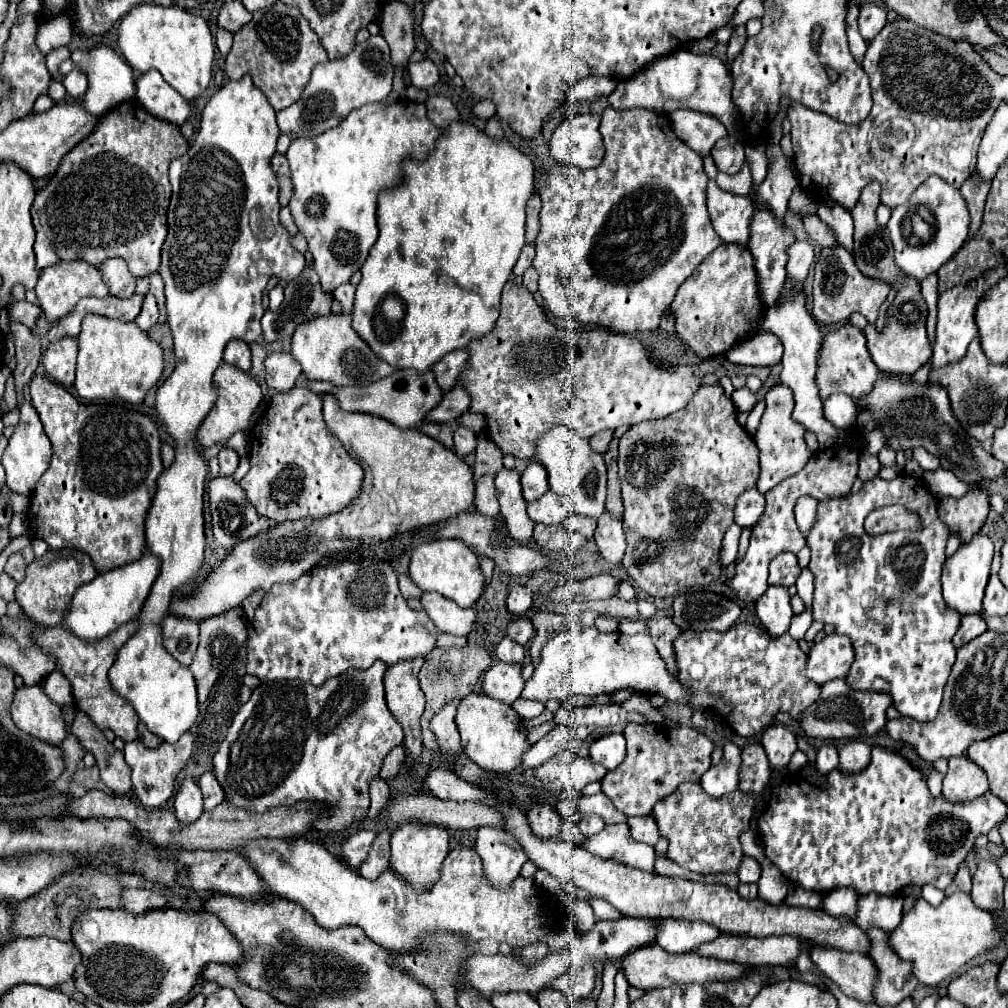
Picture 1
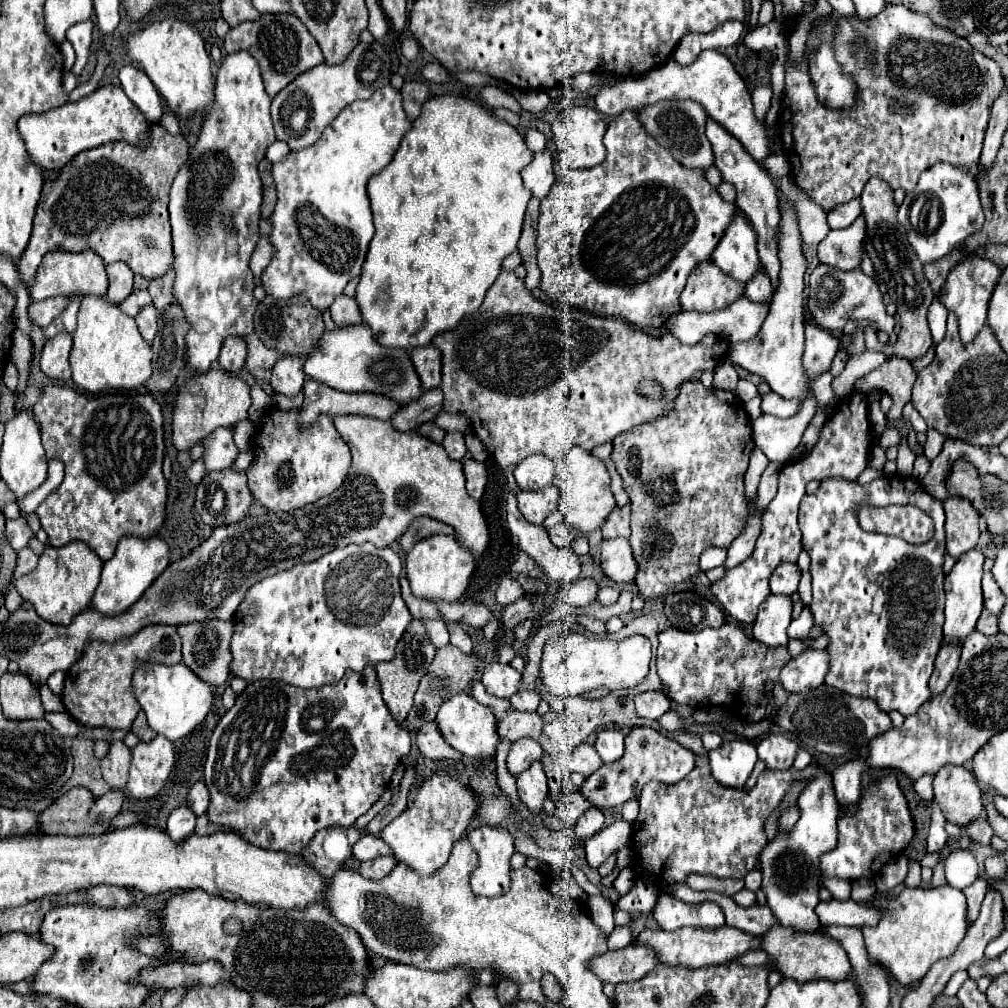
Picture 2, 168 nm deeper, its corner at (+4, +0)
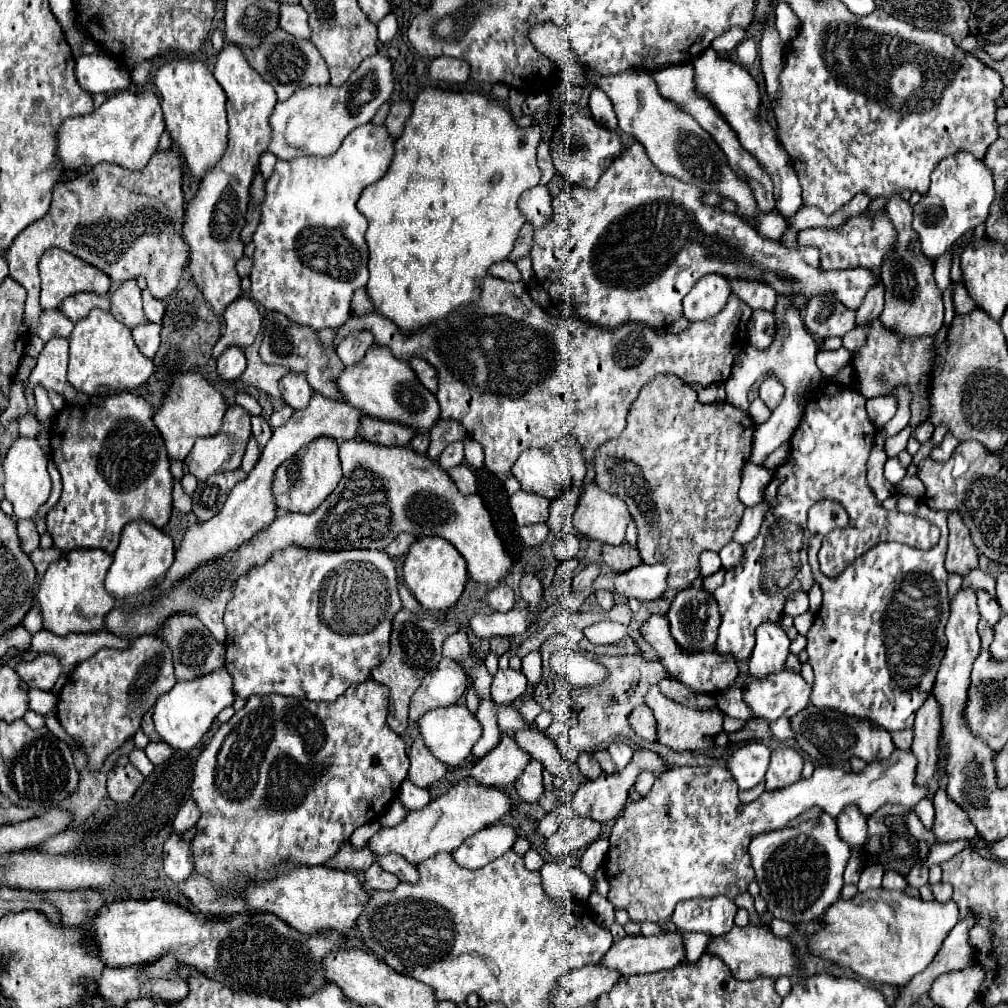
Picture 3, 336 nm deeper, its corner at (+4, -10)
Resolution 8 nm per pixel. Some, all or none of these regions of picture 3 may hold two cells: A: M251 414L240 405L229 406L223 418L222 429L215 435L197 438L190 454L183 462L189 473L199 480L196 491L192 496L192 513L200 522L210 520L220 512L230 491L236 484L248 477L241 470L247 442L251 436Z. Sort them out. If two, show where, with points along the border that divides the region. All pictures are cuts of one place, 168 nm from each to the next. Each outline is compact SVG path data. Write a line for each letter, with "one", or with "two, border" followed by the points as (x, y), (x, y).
A: two, border (240, 468), (213, 473), (199, 482)

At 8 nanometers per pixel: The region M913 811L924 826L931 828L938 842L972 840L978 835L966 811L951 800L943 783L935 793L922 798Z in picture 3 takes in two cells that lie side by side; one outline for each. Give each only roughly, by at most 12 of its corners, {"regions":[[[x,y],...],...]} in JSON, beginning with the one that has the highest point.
{"regions":[[[945,792],[931,795],[931,830],[938,842],[978,835],[966,811]],[[932,795],[914,806],[922,824],[930,829],[935,818]]]}

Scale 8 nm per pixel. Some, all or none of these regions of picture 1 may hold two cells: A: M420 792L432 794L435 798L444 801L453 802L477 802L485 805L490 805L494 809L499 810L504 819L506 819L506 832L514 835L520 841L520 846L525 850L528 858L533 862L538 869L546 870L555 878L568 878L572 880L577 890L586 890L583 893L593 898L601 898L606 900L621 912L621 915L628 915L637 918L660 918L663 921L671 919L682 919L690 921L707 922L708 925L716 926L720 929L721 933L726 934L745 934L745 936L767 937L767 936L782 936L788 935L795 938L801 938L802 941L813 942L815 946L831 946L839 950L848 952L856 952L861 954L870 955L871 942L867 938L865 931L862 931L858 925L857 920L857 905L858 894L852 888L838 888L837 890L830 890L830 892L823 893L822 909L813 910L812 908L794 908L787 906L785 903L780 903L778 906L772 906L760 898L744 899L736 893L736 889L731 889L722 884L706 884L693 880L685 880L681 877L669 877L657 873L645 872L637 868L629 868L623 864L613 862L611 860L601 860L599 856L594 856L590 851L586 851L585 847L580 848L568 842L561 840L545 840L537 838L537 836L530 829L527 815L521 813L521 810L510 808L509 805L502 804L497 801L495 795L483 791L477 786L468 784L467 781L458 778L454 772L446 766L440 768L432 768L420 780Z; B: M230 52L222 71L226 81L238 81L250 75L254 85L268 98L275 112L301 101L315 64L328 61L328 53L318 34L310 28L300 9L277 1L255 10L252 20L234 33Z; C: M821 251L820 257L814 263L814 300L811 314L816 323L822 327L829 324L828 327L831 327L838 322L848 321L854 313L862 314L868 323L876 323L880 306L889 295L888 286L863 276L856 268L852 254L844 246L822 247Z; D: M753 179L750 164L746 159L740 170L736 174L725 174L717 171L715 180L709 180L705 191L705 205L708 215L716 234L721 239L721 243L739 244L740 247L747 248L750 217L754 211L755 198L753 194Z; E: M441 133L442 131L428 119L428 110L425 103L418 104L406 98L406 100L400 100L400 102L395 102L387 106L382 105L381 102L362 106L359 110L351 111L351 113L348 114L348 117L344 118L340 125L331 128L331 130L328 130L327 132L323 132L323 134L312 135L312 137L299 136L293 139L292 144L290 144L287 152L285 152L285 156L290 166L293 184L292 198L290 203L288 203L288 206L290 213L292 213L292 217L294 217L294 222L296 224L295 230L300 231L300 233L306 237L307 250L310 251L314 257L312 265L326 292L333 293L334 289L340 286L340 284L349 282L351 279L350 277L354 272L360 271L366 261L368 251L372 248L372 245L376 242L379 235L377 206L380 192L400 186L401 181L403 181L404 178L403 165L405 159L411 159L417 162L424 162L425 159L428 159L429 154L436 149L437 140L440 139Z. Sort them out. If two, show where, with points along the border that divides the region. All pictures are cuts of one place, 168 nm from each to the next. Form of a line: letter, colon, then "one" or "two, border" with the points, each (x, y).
A: two, border (821, 909), (831, 915), (855, 923)
B: one
C: one
D: two, border (715, 180), (723, 189), (738, 195), (751, 195)
E: one

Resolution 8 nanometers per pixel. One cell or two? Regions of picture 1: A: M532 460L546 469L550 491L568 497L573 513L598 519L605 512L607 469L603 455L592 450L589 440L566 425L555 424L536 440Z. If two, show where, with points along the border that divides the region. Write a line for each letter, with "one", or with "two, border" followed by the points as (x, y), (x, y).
A: one

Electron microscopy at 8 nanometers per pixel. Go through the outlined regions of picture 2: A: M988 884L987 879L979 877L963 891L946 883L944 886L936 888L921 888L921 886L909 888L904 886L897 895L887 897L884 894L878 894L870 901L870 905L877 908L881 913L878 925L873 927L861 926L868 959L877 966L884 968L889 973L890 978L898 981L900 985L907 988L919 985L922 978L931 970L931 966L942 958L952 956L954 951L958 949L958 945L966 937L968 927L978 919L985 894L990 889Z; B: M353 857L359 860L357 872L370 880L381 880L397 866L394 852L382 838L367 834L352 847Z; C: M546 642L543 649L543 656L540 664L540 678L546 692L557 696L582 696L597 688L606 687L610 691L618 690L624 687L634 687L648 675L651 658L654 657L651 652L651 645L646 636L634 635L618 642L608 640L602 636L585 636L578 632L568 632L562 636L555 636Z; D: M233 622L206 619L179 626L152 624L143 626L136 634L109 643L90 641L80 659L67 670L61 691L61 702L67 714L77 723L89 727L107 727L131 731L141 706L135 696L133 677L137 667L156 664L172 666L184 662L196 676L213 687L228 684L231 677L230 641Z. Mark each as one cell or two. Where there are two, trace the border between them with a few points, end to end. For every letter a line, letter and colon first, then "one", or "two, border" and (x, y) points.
A: two, border (963, 890), (966, 901), (965, 917), (970, 925)
B: two, border (392, 856), (389, 854), (380, 855), (360, 863)
C: one
D: two, border (176, 626), (176, 633), (180, 639), (182, 660)

